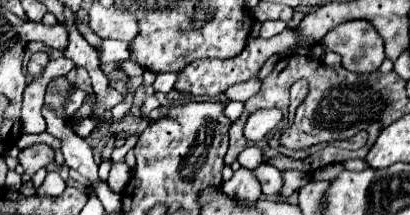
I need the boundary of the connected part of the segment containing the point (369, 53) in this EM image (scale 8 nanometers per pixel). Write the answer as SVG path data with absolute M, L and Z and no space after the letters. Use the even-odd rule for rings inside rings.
M351 20L335 26L323 38L323 46L343 58L343 68L357 74L375 72L385 60L383 40L367 20Z

